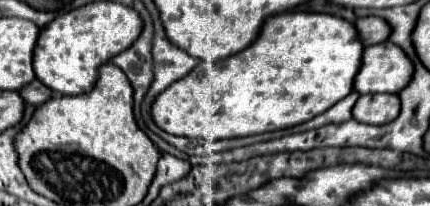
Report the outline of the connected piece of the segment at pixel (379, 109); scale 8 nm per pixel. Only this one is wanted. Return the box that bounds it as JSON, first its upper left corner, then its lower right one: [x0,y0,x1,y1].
[353,95,399,125]

